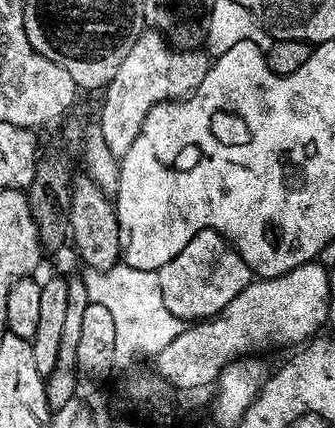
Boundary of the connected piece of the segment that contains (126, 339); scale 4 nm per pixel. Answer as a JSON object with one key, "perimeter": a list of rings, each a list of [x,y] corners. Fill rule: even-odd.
{"perimeter":[[[120,262],[107,271],[85,269],[82,279],[90,302],[111,311],[112,322],[115,323],[113,360],[117,369],[126,368],[144,356],[155,357],[187,328],[188,322],[172,314],[164,305],[158,272],[136,270]]]}

